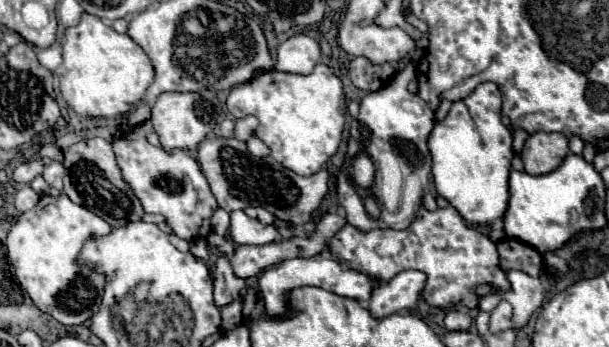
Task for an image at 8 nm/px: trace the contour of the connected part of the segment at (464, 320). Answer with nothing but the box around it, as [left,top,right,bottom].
[444,311,472,331]

